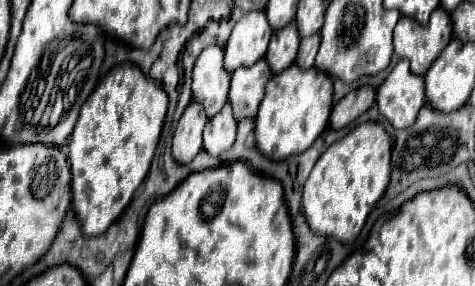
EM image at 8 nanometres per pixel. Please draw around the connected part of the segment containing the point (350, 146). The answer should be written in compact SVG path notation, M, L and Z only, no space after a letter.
M377 122L359 124L321 154L305 182L301 202L313 234L331 236L345 244L351 244L359 236L369 212L389 184L389 154L391 138Z

